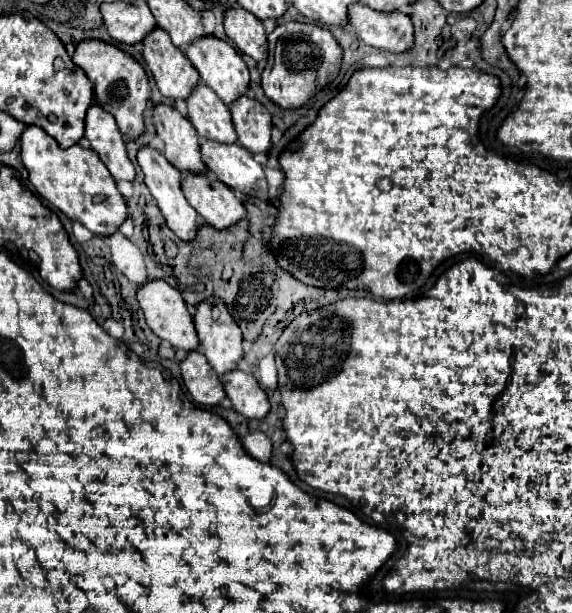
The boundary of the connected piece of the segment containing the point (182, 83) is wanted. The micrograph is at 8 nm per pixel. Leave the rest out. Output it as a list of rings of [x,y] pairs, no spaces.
[[[156,28],[144,40],[144,58],[154,76],[154,82],[162,96],[172,100],[186,100],[200,82],[200,76],[192,62],[176,48],[170,36]]]

